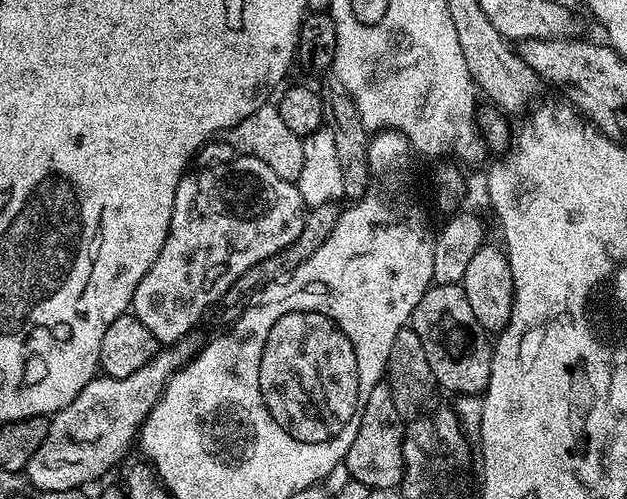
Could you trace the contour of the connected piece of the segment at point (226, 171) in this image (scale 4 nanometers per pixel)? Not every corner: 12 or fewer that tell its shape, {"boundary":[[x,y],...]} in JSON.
{"boundary":[[250,154],[184,175],[130,311],[160,345],[301,234]]}

